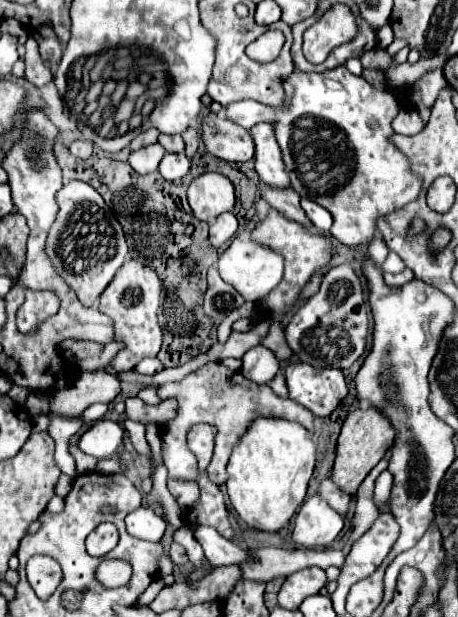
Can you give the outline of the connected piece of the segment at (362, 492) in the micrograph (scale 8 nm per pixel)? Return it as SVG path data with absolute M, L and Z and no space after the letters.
M383 458L373 470L371 474L365 478L365 482L359 486L355 500L357 500L357 512L355 512L355 528L351 534L351 542L355 542L363 532L367 532L371 528L371 524L377 520L379 512L373 504L373 488L375 488L375 480L377 476L387 468L387 458Z

